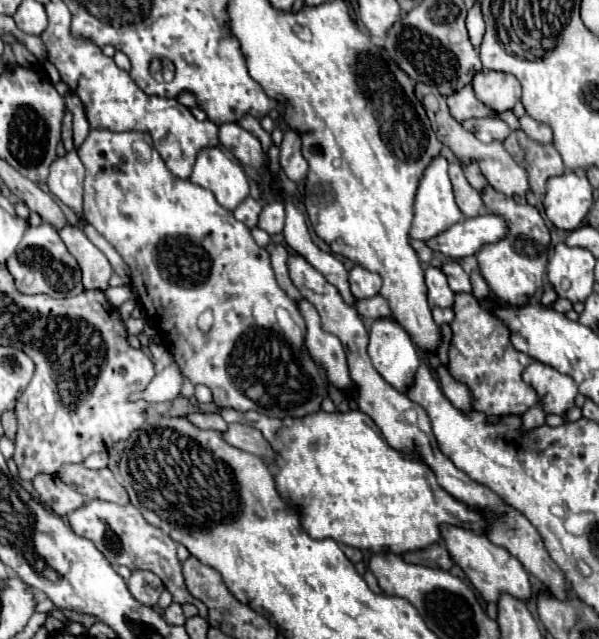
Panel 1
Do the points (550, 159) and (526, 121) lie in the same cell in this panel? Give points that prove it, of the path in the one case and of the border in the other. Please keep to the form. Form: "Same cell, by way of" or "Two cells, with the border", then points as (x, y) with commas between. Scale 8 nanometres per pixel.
Two cells, with the border (520, 128), (531, 139), (534, 139), (539, 143), (549, 144), (553, 142)

